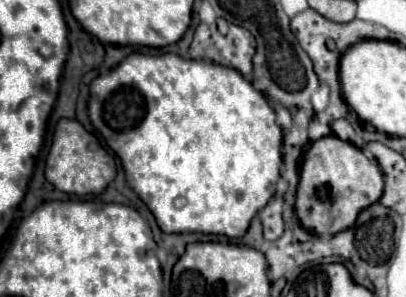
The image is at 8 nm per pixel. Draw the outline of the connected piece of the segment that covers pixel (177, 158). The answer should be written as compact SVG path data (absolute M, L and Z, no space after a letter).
M131 53L125 61L121 61L111 73L99 75L89 85L91 97L89 97L89 117L93 127L101 133L105 143L115 151L115 155L121 159L125 177L129 187L143 199L143 203L151 209L151 213L157 219L157 225L163 233L211 233L211 235L227 235L227 237L241 237L245 229L249 227L253 215L267 205L267 201L275 195L277 181L279 181L279 167L281 167L281 145L283 145L283 131L277 125L275 111L267 103L265 95L253 87L251 81L247 81L239 71L233 71L231 67L223 67L211 61L201 59L183 59L175 53L163 53L163 55L143 55L143 53Z

